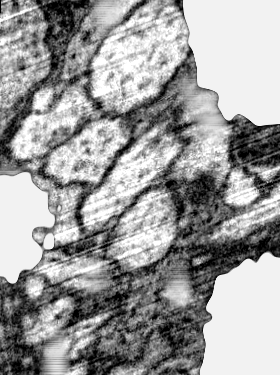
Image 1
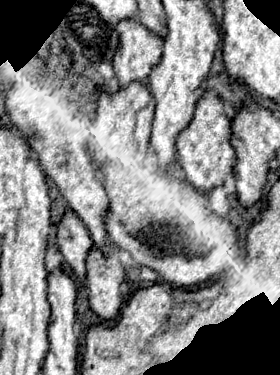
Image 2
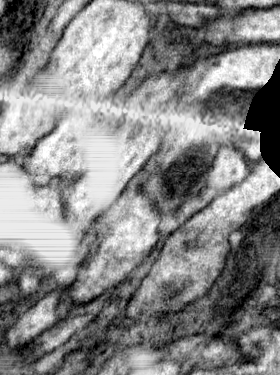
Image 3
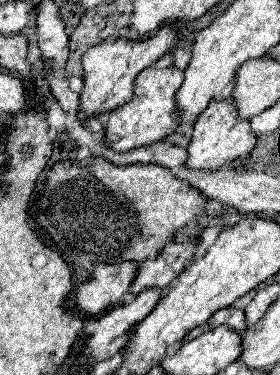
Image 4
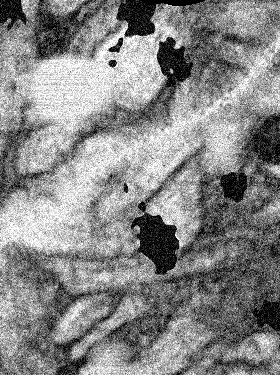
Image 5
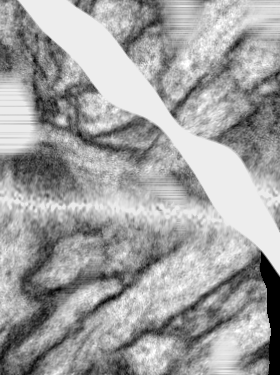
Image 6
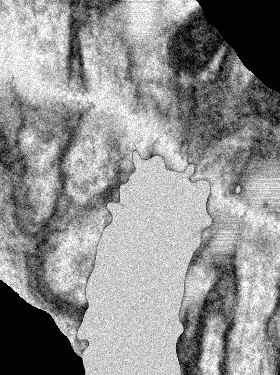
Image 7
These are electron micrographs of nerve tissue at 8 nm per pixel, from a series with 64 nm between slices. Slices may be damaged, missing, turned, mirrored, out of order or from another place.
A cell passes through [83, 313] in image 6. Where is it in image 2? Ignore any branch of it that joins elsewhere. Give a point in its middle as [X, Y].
[59, 362]

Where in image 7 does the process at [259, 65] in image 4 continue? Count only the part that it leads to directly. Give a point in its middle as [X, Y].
[155, 75]

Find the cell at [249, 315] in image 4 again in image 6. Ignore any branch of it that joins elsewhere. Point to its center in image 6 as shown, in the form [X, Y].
[247, 290]

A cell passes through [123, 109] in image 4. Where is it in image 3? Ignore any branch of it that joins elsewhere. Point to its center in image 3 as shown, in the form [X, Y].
[67, 154]

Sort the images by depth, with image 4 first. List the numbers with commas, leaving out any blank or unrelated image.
4, 6, 2, 7, 5, 1, 3

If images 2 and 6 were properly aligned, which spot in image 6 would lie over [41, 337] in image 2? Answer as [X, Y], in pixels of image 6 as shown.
[58, 348]

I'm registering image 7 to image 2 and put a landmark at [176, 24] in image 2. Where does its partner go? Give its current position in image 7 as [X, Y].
[119, 22]

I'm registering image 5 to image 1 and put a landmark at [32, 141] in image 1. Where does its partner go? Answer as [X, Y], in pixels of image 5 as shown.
[26, 158]

